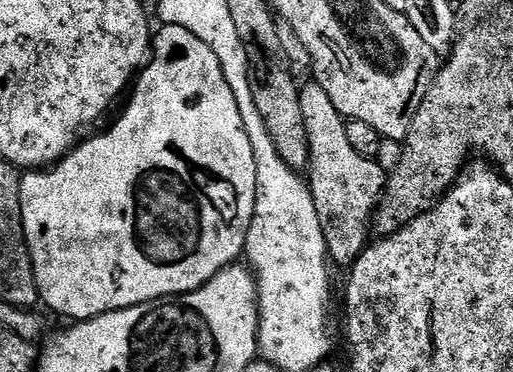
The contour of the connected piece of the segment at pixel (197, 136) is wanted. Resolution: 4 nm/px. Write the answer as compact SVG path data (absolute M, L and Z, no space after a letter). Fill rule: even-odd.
M161 25L151 37L151 56L138 72L124 102L125 110L116 114L117 122L106 133L98 132L69 150L56 165L26 172L21 178L21 203L19 220L23 223L25 246L29 249L35 271L37 296L53 313L70 317L70 322L89 321L111 311L130 309L148 301L160 301L166 297L179 297L209 282L219 270L234 264L242 256L245 233L253 218L253 203L257 198L257 176L253 162L253 148L247 139L235 95L223 75L211 47L203 39L195 39L187 27Z

